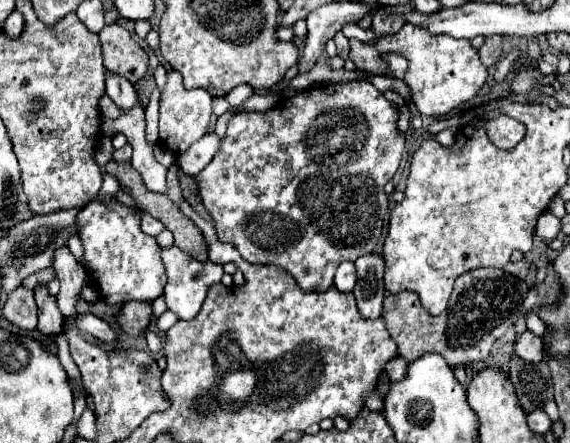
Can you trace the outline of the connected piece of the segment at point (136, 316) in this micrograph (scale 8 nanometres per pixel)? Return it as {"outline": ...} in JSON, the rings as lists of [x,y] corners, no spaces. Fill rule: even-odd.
{"outline":[[[126,302],[120,308],[120,314],[116,316],[118,330],[124,334],[144,334],[148,330],[148,324],[152,322],[152,302],[150,304],[138,304],[138,302]]]}

